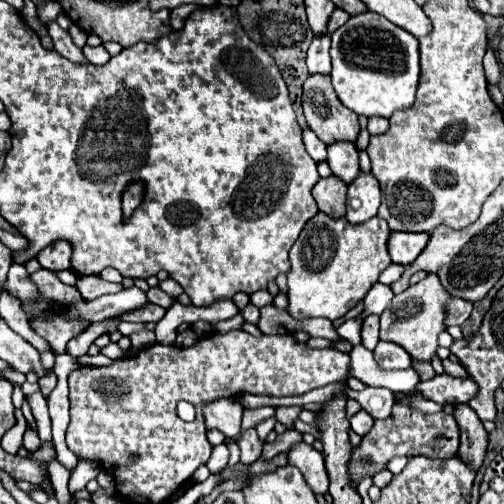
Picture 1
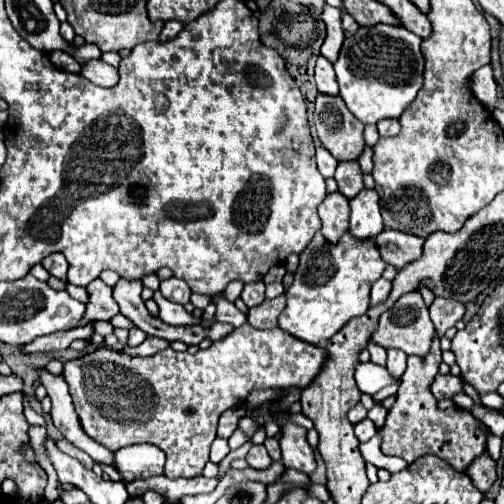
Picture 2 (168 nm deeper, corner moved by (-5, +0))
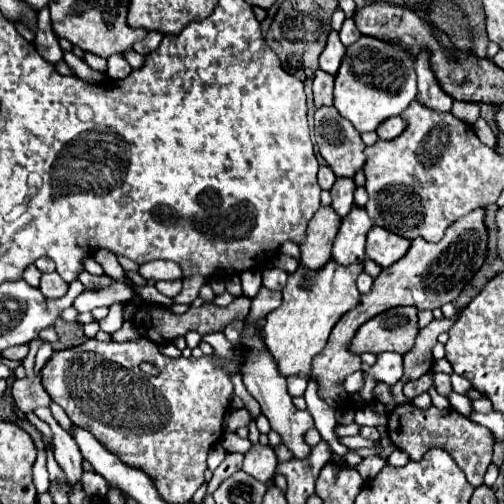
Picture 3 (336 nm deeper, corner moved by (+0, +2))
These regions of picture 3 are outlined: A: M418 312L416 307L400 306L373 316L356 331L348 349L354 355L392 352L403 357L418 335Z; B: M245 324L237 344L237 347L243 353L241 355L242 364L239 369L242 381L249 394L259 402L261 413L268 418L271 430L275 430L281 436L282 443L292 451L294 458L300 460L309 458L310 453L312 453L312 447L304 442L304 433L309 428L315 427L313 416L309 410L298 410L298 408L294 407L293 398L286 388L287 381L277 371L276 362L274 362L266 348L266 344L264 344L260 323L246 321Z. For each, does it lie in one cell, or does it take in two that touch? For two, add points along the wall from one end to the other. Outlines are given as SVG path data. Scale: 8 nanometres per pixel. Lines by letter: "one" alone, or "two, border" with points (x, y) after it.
A: one
B: one

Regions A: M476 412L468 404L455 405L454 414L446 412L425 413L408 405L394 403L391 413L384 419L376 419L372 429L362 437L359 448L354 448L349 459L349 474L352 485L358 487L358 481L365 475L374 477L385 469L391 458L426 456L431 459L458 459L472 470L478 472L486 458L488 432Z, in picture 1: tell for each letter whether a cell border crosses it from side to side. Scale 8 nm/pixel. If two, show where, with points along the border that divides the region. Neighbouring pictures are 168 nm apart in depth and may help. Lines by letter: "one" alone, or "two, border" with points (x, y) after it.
A: two, border (453, 414), (460, 432), (457, 456)

